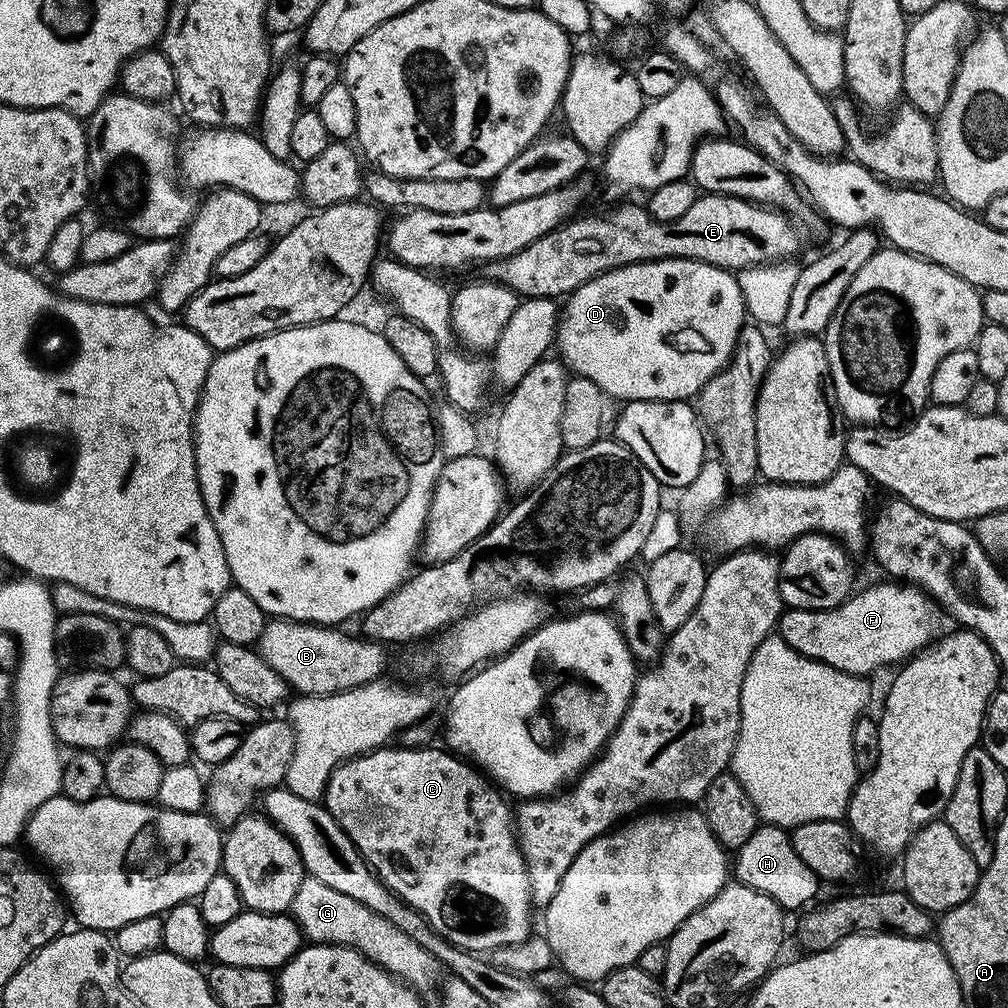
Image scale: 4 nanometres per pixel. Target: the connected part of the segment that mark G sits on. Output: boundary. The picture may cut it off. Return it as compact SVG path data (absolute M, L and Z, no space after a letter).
M307 875L299 886L290 914L311 943L344 945L356 949L365 958L421 993L426 994L435 986L437 989L443 977L443 964L421 944L414 942L404 931L398 930L388 919L382 918L356 898L331 889L313 876Z

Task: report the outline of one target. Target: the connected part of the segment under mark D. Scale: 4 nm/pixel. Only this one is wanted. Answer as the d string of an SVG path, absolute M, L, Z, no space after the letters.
M651 260L603 272L598 278L578 286L578 290L574 290L572 295L563 301L560 318L556 325L554 348L555 351L560 351L558 356L565 369L571 370L582 378L590 378L590 382L594 382L594 386L602 389L605 397L612 399L613 396L614 399L620 400L619 402L629 400L682 400L688 402L699 397L700 391L706 384L728 365L740 329L744 327L745 323L746 309L740 282L729 269L719 268L713 264L704 264L700 260Z

